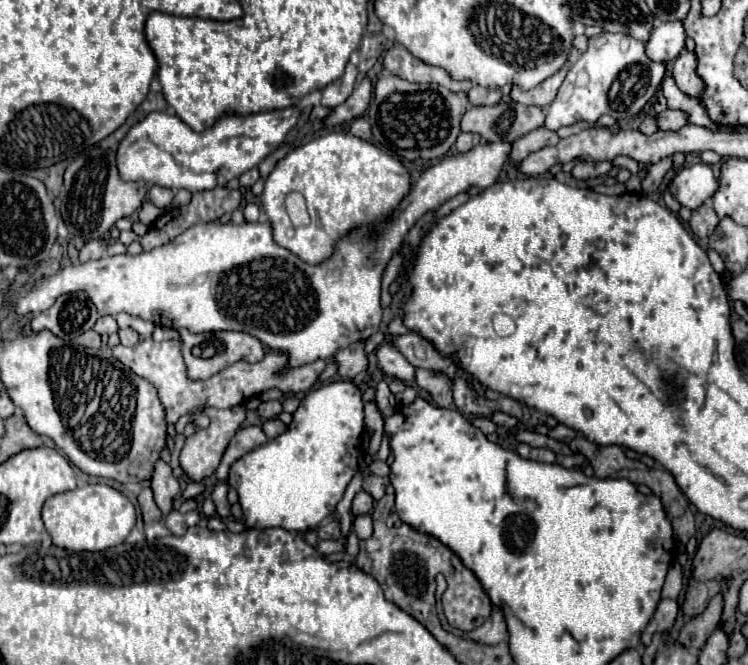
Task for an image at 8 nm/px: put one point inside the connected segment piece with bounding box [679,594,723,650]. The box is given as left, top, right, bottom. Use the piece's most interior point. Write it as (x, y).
(693, 635)

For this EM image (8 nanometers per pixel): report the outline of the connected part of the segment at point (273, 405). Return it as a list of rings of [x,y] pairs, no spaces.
[[[279,400],[262,402],[257,408],[258,414],[264,419],[275,418],[282,410],[282,403]]]

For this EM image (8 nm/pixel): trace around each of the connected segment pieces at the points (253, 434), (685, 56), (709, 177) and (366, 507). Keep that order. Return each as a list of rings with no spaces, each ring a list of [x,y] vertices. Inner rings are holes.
[[[259,426],[241,428],[235,434],[235,438],[231,440],[231,444],[227,446],[227,450],[225,450],[225,456],[221,460],[221,466],[215,472],[217,480],[227,480],[227,472],[229,472],[231,464],[235,460],[239,460],[239,456],[245,456],[247,452],[251,452],[253,448],[257,448],[257,446],[261,446],[265,442],[267,442],[267,436],[265,436],[265,432]]]
[[[683,50],[679,54],[679,58],[673,62],[673,78],[677,80],[677,86],[687,94],[687,96],[695,96],[699,98],[699,94],[703,92],[703,80],[699,80],[697,72],[695,72],[695,54]]]
[[[697,162],[691,166],[683,166],[671,184],[671,194],[679,200],[679,204],[689,210],[699,208],[705,200],[709,200],[717,190],[717,178],[709,164]]]
[[[365,490],[357,492],[357,496],[353,498],[351,512],[353,512],[355,516],[359,516],[359,514],[369,514],[371,508],[373,508],[373,498],[371,498],[371,494],[367,494]]]

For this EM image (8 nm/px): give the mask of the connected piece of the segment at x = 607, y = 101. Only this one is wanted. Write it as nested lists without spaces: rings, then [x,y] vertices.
[[[601,32],[589,38],[587,50],[567,72],[555,100],[549,104],[545,116],[547,130],[559,130],[581,120],[595,124],[599,116],[611,114],[613,118],[633,118],[655,96],[665,76],[665,64],[651,62],[645,54],[645,42],[627,34]]]

